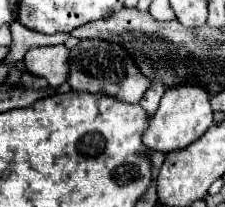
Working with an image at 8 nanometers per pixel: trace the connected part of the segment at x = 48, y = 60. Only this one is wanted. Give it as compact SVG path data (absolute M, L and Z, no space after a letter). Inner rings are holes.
M64 45L34 47L26 53L26 69L34 75L44 77L52 87L60 87L68 73L68 49Z

